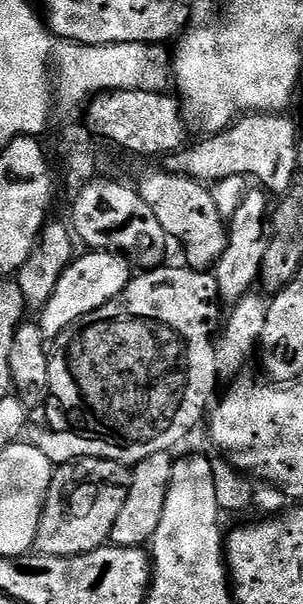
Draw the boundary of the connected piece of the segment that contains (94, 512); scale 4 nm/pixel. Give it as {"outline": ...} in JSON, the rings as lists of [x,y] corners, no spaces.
{"outline":[[[80,459],[54,472],[43,516],[35,534],[38,554],[53,557],[73,557],[96,551],[111,538],[113,521],[129,497],[131,471],[121,463],[108,459]]]}

